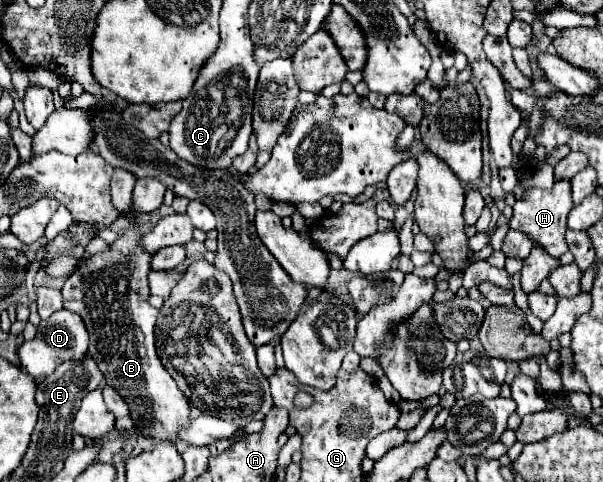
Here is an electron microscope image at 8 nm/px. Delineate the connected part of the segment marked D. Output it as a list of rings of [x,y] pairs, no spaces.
[[[60,309],[56,313],[52,313],[52,317],[44,319],[38,323],[36,327],[36,337],[32,341],[24,341],[18,347],[18,359],[22,363],[22,367],[34,377],[48,377],[50,373],[54,373],[54,369],[72,359],[72,357],[84,357],[84,353],[88,351],[88,331],[84,329],[84,321],[80,321],[80,315]]]

